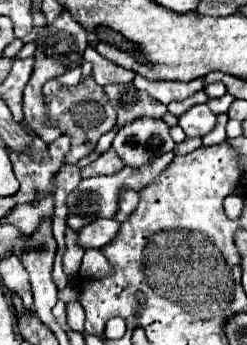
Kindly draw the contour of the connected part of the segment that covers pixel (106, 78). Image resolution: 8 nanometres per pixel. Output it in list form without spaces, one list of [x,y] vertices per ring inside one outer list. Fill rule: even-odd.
[[[92,47],[86,49],[84,59],[94,65],[94,69],[92,69],[94,81],[96,81],[98,85],[102,85],[102,87],[104,87],[104,85],[110,85],[110,83],[130,83],[130,81],[134,79],[134,75],[132,75],[130,69],[118,67],[116,63],[108,61],[108,59],[102,57],[98,51],[94,51]]]

